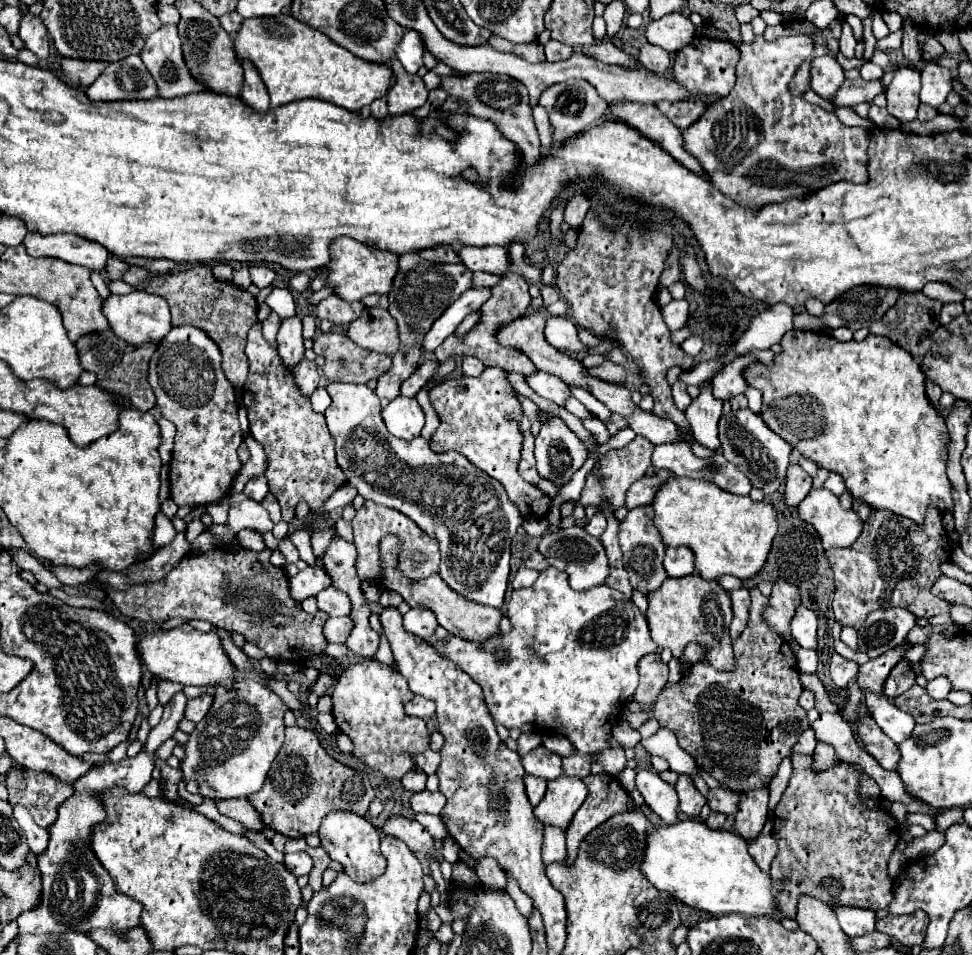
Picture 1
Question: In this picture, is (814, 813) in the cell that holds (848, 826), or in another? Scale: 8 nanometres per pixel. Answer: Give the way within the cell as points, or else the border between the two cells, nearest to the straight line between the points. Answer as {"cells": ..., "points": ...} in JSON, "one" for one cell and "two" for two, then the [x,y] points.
{"cells":"one","points":[[832,817]]}

